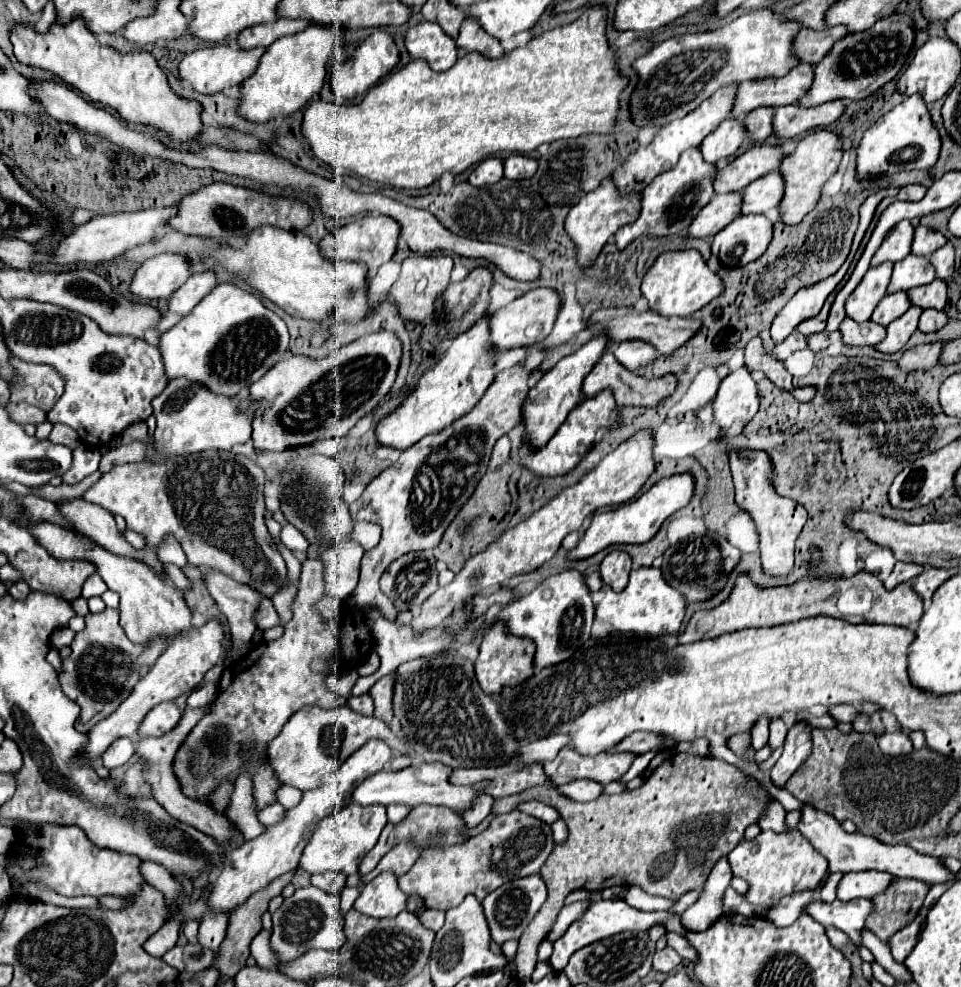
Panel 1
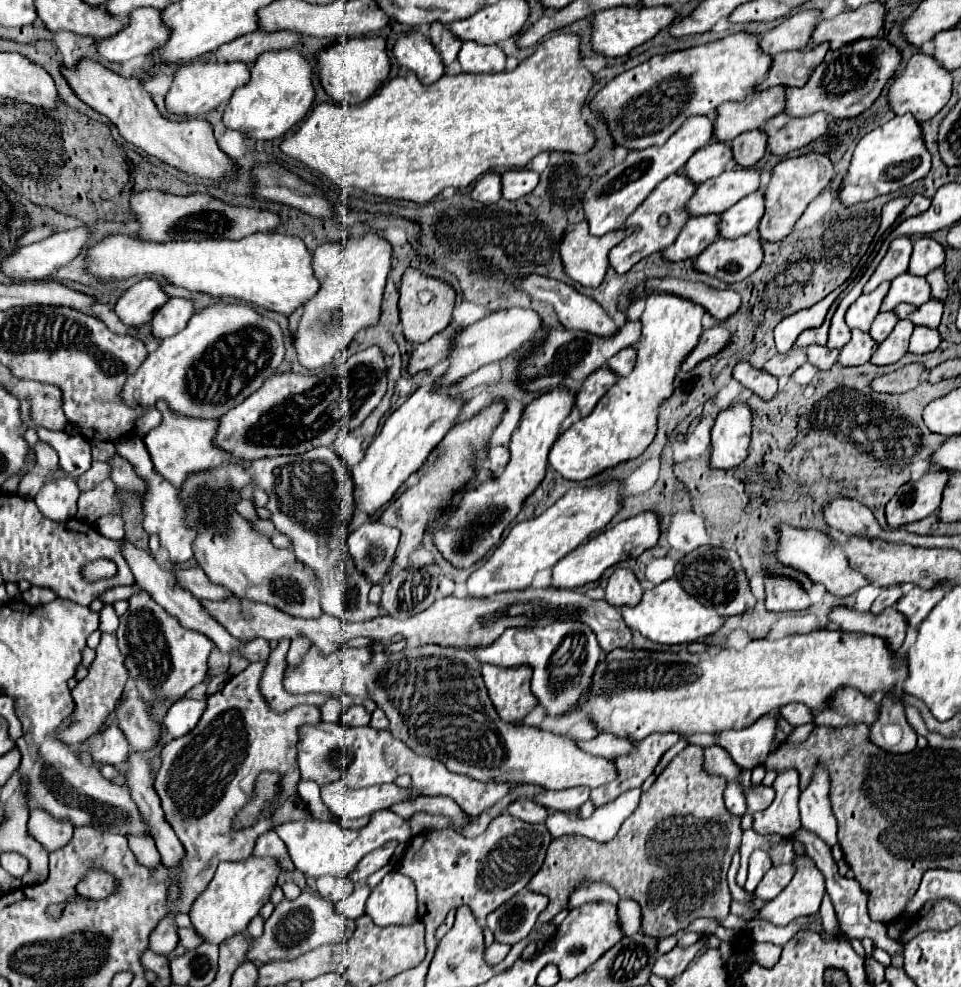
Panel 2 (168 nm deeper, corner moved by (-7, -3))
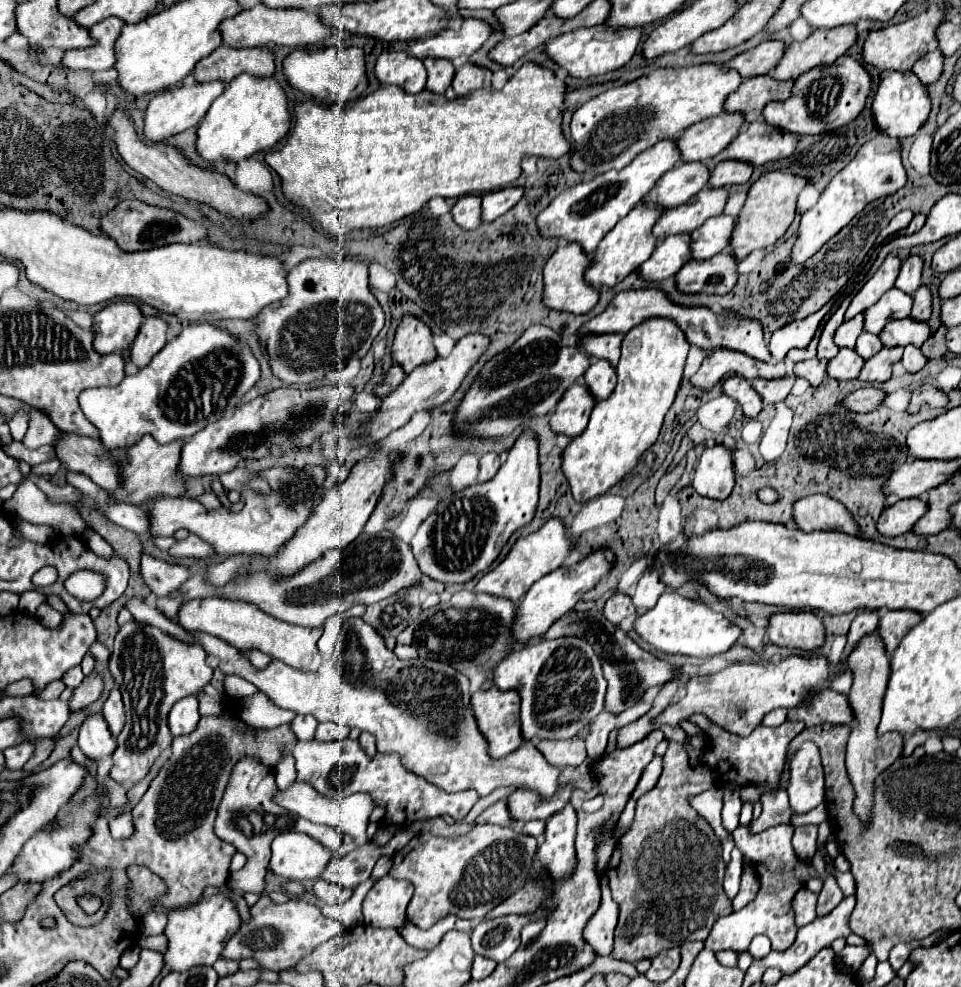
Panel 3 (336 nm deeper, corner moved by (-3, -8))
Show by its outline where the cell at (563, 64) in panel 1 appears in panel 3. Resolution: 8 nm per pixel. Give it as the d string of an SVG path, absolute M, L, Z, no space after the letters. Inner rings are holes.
M525 63L509 81L503 89L499 91L489 91L489 89L477 89L477 91L471 91L469 95L463 95L463 97L455 97L455 99L447 99L445 95L437 95L433 91L427 91L423 89L421 93L417 95L411 95L407 91L403 91L401 87L397 85L383 85L379 87L377 91L357 99L355 103L349 103L349 105L343 105L343 107L337 107L337 105L319 105L315 101L307 101L307 103L301 103L295 107L295 127L289 131L287 139L283 141L281 147L269 151L265 155L265 161L269 167L273 167L281 179L283 179L283 193L297 205L303 205L305 209L311 211L311 215L331 233L331 235L337 235L337 227L335 227L335 217L339 219L339 225L349 231L349 229L375 229L375 227L383 227L383 225L389 225L401 217L407 217L407 215L413 215L417 211L423 209L423 205L427 205L427 201L431 197L461 197L461 195L467 195L467 193L473 193L473 195L479 195L479 193L487 193L487 191L495 191L495 189L503 189L503 187L509 187L519 175L521 175L521 159L525 157L547 157L547 159L559 159L563 155L569 153L569 141L563 137L563 125L561 125L561 113L557 115L557 119L553 119L549 115L551 109L563 109L563 101L565 101L565 91L567 91L567 85L565 81L561 81L553 69L549 67L543 67L539 63Z

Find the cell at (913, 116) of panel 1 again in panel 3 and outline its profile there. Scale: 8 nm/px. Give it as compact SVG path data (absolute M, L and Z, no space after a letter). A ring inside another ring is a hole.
M879 133L875 139L861 145L855 159L827 185L827 189L821 193L817 205L803 213L801 227L799 227L799 239L793 247L793 261L805 263L811 255L815 255L835 233L839 233L867 203L897 193L905 183L909 181L907 171L901 163L901 143L897 137L889 137L885 133Z

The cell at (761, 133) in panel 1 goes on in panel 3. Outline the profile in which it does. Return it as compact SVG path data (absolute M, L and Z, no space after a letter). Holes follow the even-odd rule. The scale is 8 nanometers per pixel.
M725 159L715 165L713 179L709 179L709 183L713 187L723 187L723 185L729 187L729 185L737 185L737 183L747 183L751 173L753 173L751 163L743 163L737 159Z

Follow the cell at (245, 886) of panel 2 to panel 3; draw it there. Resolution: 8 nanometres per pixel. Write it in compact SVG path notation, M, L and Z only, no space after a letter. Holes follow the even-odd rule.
M221 891L211 897L203 897L199 903L169 913L169 923L165 935L169 939L169 949L165 953L165 965L173 971L185 971L193 965L213 965L225 947L225 943L241 929L241 917L231 901L231 891Z

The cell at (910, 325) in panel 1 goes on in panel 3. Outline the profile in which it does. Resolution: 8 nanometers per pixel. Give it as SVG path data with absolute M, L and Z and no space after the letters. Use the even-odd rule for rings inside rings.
M883 347L877 355L865 361L859 379L863 381L887 381L891 377L893 365L901 359L903 347Z

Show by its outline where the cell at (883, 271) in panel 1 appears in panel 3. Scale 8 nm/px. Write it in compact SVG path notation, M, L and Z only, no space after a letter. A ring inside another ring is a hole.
M863 313L855 315L849 321L843 321L841 327L835 333L835 343L839 347L853 347L855 341L857 341L857 337L863 333L863 321L865 321L863 319Z

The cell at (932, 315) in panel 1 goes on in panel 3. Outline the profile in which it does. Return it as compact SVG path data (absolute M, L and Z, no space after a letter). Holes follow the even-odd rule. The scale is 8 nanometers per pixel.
M907 345L901 363L903 363L903 367L905 367L909 373L917 373L917 371L927 363L927 357L923 355L923 351L921 351L919 347Z

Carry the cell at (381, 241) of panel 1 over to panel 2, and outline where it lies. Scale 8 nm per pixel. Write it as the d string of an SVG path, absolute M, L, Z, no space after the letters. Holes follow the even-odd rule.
M365 234L359 240L347 240L345 244L339 242L327 242L315 248L313 252L313 274L319 280L319 292L305 304L301 304L291 316L289 316L289 330L295 336L295 350L297 360L307 370L321 370L335 358L337 352L343 352L349 342L367 328L373 328L379 322L381 316L381 300L383 290L387 282L387 274L391 270L391 244L383 240L377 234Z

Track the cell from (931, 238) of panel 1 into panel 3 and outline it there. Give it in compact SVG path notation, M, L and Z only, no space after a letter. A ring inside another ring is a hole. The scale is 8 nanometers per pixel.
M919 255L907 257L907 259L903 261L903 265L901 265L901 273L899 273L897 281L895 281L895 287L899 287L901 291L913 295L913 293L919 289L919 285L921 285L923 265L925 265L925 263L923 263L923 259L921 259Z

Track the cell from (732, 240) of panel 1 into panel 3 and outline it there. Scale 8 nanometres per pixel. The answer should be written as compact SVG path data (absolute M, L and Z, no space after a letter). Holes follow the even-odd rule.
M721 251L711 259L689 261L675 275L677 287L685 293L729 293L737 283L737 259L733 253Z

